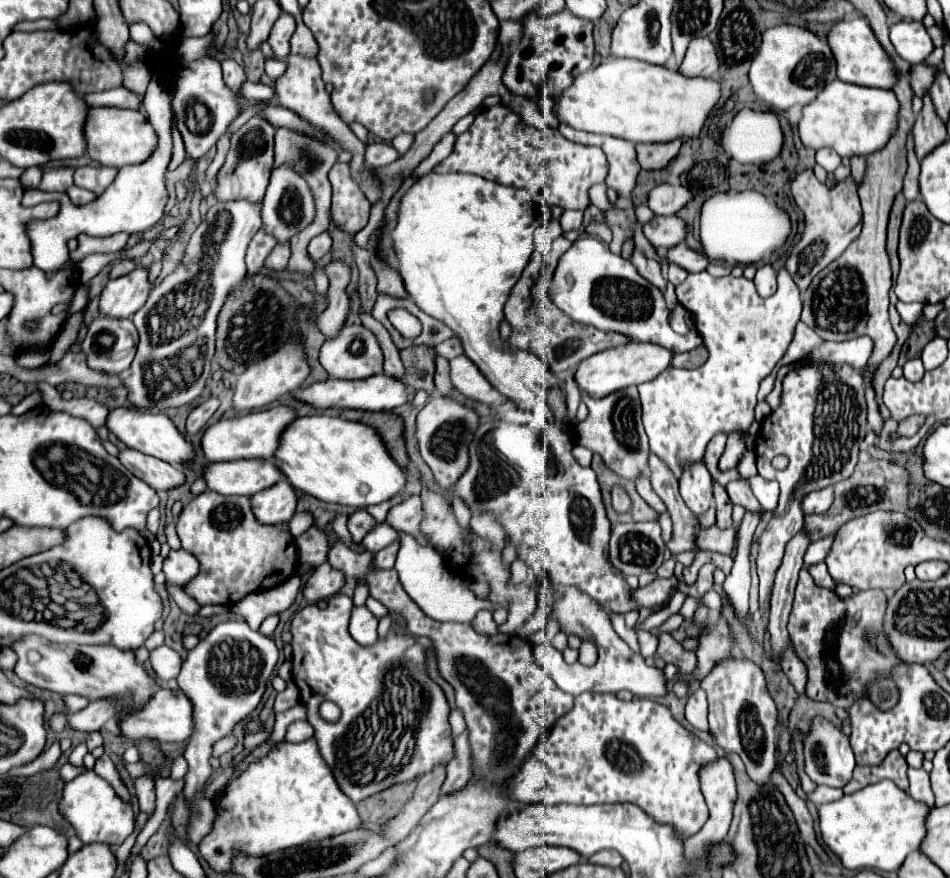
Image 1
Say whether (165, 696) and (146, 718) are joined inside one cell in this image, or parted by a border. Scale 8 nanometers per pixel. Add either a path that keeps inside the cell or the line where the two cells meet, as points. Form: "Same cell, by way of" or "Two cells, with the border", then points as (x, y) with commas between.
Same cell, by way of (155, 706)

